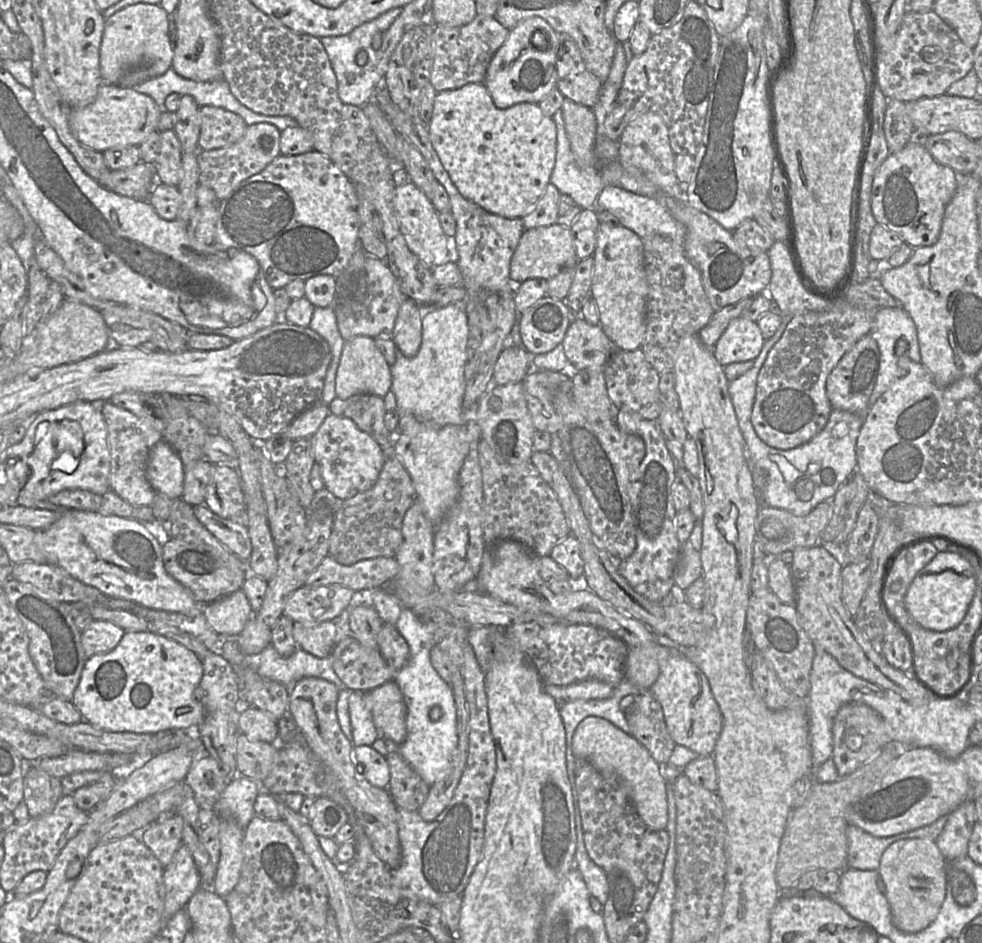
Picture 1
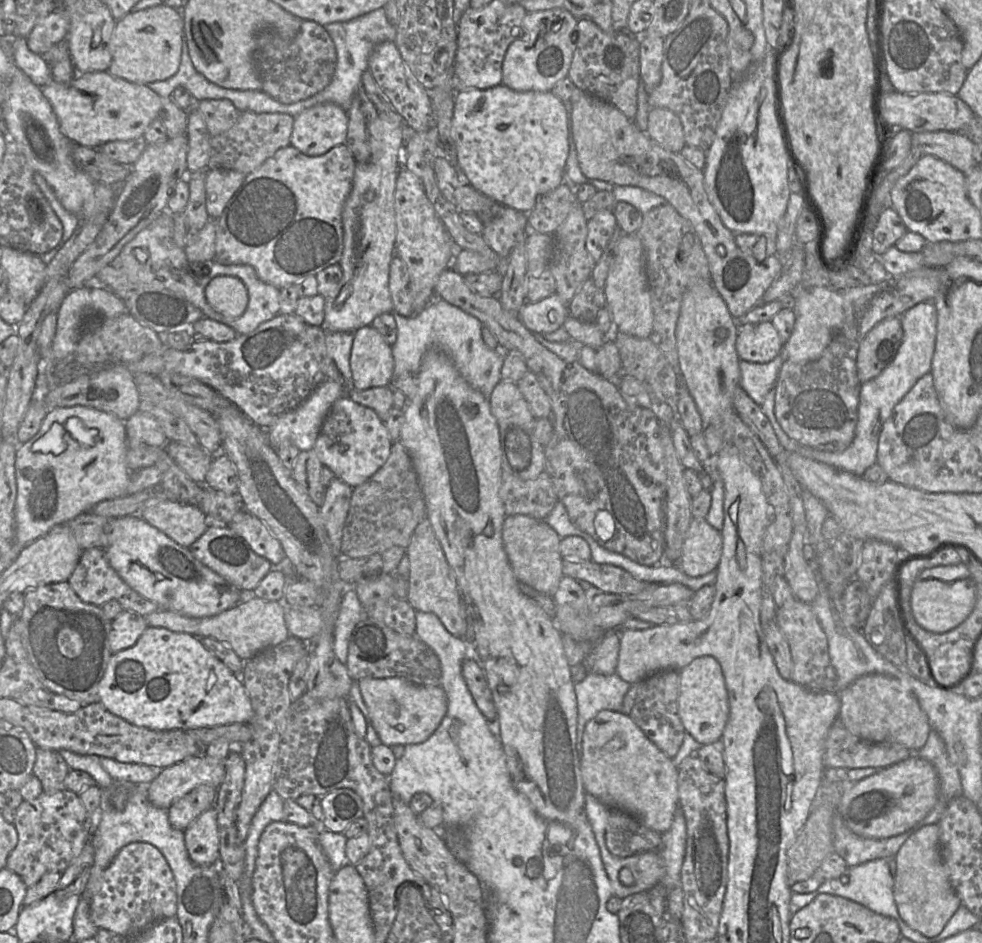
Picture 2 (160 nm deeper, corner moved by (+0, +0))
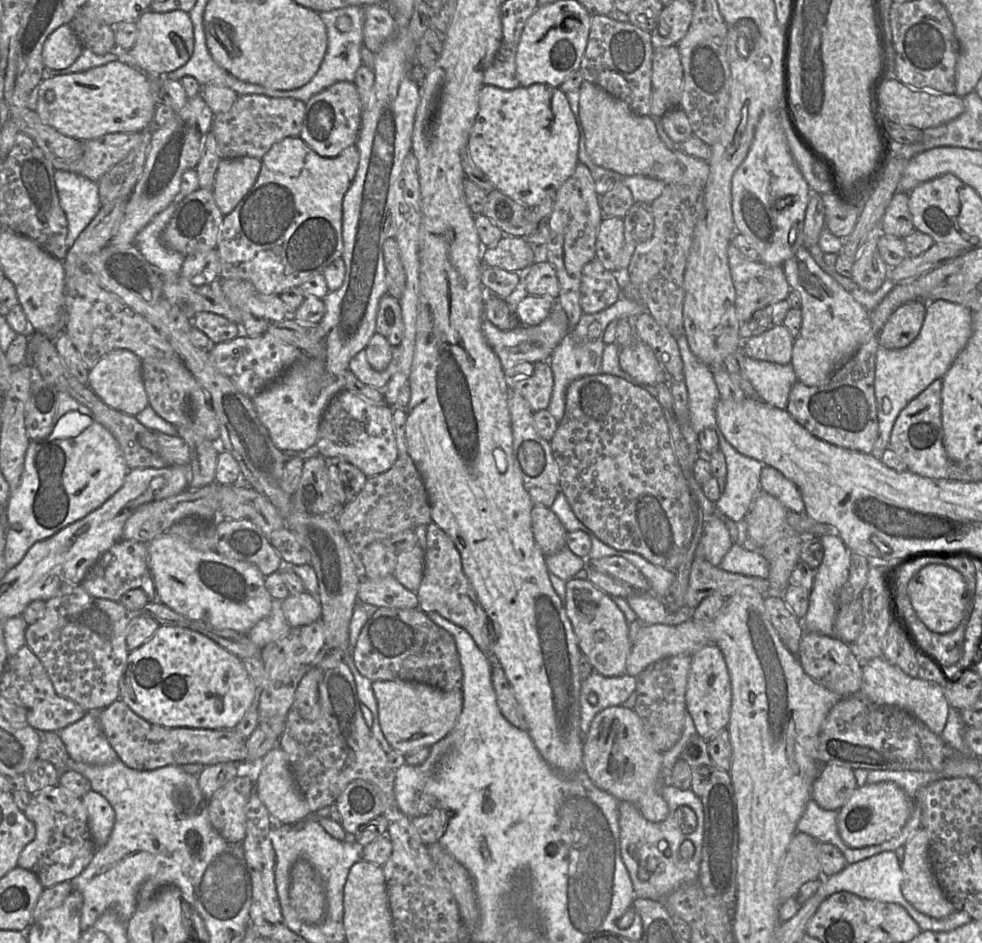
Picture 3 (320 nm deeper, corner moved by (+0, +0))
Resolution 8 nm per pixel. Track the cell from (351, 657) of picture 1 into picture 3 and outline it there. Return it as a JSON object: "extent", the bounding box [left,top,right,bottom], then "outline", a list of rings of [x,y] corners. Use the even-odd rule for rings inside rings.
{"extent":[352,608,463,691],"outline":[[[378,608],[362,627],[352,656],[358,671],[371,681],[405,680],[445,691],[462,688],[463,670],[453,636],[436,625],[420,608]]]}

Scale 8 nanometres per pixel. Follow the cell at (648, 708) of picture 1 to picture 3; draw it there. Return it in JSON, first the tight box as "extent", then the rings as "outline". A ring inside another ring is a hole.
{"extent":[634,655,692,753],"outline":[[[692,655],[663,658],[648,666],[637,677],[637,700],[634,712],[640,718],[646,736],[653,748],[660,753],[671,749],[679,739],[686,714],[685,694]]]}

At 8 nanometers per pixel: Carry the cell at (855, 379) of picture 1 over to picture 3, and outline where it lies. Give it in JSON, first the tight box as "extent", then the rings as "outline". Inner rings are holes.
{"extent":[878,300,927,350],"outline":[[[922,300],[897,307],[878,334],[879,345],[889,350],[908,346],[920,333],[926,308],[927,303]]]}

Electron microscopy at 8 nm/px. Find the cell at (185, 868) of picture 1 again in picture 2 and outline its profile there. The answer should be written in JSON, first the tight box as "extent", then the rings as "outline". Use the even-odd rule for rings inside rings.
{"extent":[185,805,219,866],"outline":[[[212,805],[185,830],[185,846],[194,864],[211,866],[219,863],[219,844],[217,812]]]}

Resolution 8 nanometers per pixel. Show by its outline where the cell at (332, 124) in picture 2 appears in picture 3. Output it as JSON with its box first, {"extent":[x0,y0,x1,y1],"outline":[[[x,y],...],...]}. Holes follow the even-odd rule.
{"extent":[299,81,362,158],"outline":[[[340,81],[314,95],[306,103],[305,114],[299,137],[319,156],[334,158],[349,146],[356,145],[362,120],[362,106],[354,82]]]}

